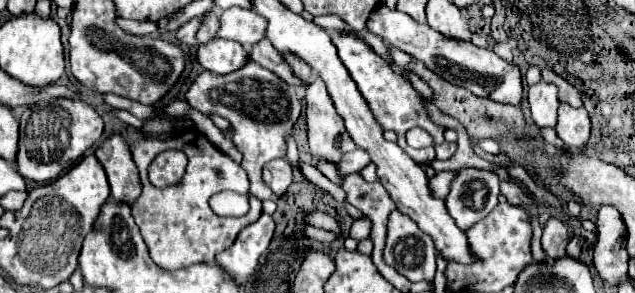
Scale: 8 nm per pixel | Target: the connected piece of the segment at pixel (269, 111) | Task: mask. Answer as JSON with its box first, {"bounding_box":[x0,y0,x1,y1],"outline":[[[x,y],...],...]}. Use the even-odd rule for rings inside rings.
{"bounding_box":[187,60,301,200],"outline":[[[249,60],[231,74],[219,76],[201,72],[187,90],[187,102],[205,116],[217,114],[231,122],[233,134],[225,132],[225,136],[229,136],[243,154],[241,166],[245,168],[251,182],[249,194],[259,200],[273,198],[273,192],[261,180],[261,168],[269,160],[285,158],[285,136],[293,130],[297,118],[301,116],[301,102],[297,98],[295,86],[283,82],[273,72]]]}

